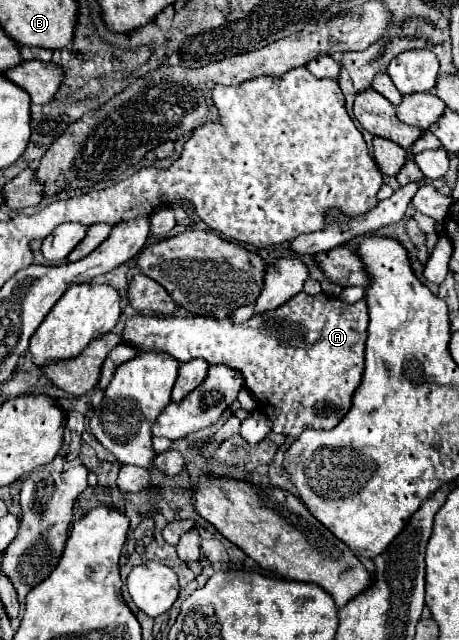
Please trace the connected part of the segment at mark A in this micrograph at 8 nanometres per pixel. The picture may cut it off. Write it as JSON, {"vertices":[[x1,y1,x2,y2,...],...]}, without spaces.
{"vertices":[[300,292,292,296,286,304,272,312,254,314,242,324,230,320,210,320,204,316,186,318,158,318,136,314,126,320,122,342,136,350,160,350,174,356,178,362,188,362,192,358,204,358,210,366,224,364,242,372,246,388,258,402,258,408,270,418,272,432,298,438,306,428,332,430,348,412,352,404,352,394,362,382,364,372,364,344,368,328,368,306,366,300,356,304,346,304,340,298,330,298,324,292,310,296]]}

